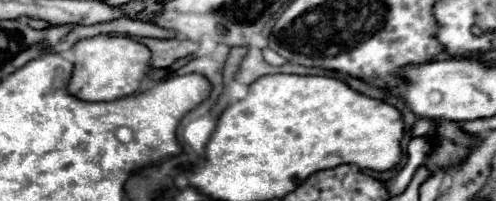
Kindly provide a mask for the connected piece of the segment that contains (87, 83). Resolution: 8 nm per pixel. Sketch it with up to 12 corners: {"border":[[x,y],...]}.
{"border":[[96,35],[72,47],[68,93],[116,101],[138,91],[150,51]]}

